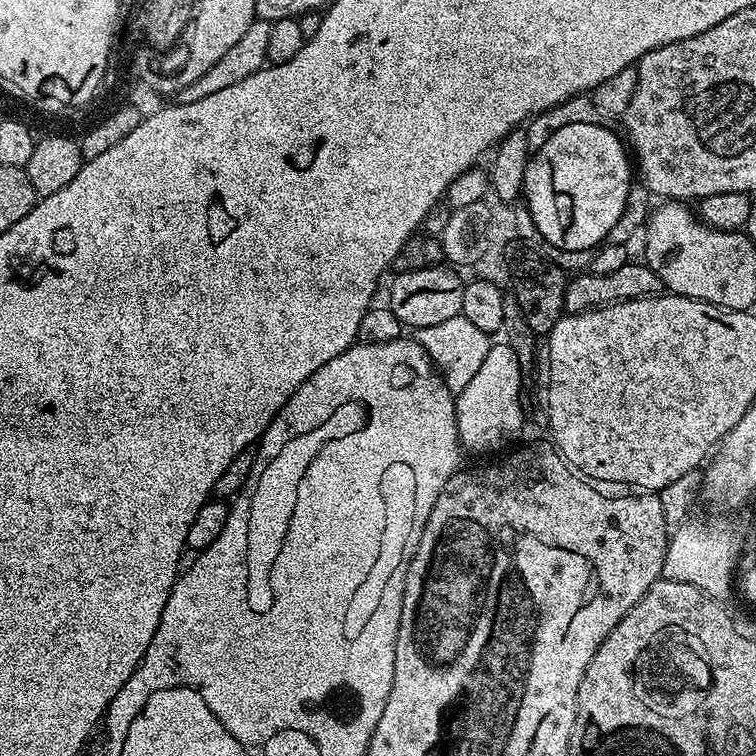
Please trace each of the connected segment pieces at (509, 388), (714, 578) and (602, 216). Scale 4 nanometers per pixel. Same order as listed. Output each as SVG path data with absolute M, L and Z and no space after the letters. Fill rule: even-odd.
M493 343L474 379L456 396L456 425L461 449L492 452L520 432L526 412L520 409L520 356L508 344Z
M689 518L669 535L666 558L662 562L663 579L686 582L702 589L721 602L734 592L734 573L738 568L738 538L716 520Z
M576 120L573 124L564 124L554 129L541 142L540 149L531 153L526 166L522 200L532 215L534 226L553 249L587 253L603 245L609 239L608 231L623 218L624 207L628 204L628 191L632 188L632 176L634 180L634 168L625 141L621 137L620 140L610 129L600 124Z

